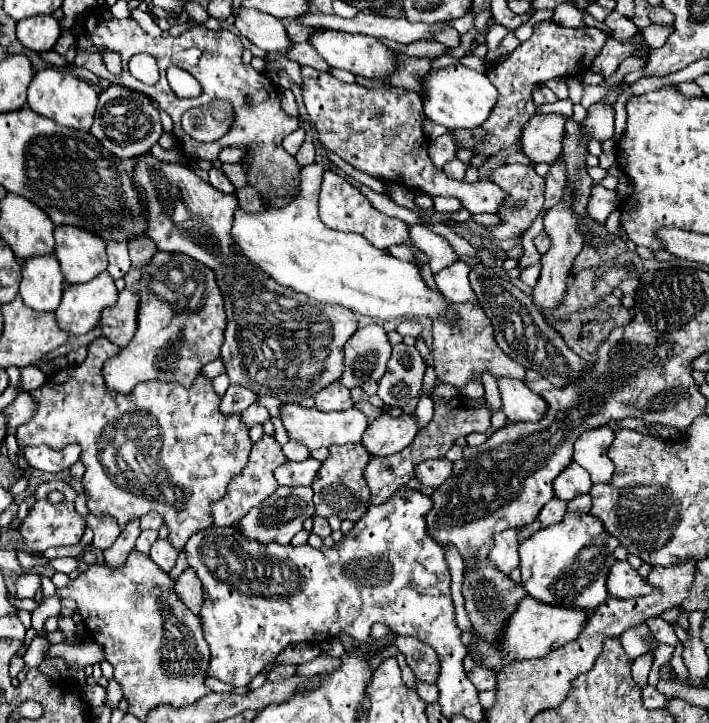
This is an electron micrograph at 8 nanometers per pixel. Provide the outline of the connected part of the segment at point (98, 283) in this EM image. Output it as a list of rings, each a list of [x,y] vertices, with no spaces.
[[[101,272],[85,284],[69,284],[63,290],[59,308],[55,310],[59,328],[71,334],[87,334],[99,322],[105,306],[113,306],[117,288],[111,274]]]

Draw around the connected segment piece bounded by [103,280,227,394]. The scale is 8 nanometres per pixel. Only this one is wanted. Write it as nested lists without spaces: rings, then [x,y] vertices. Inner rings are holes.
[[[209,282],[209,298],[201,300],[199,310],[179,310],[179,306],[171,306],[159,300],[153,290],[139,290],[139,308],[137,308],[137,330],[131,342],[119,350],[119,354],[111,356],[103,364],[103,380],[107,390],[115,390],[121,394],[129,394],[137,384],[149,380],[177,382],[189,388],[195,378],[201,374],[201,368],[219,358],[219,346],[223,344],[223,326],[225,310],[219,288]]]

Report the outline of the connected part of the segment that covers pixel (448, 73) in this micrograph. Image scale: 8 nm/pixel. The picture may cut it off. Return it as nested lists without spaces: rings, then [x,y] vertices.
[[[455,64],[455,66],[429,72],[423,78],[423,88],[425,88],[423,90],[425,116],[433,120],[435,124],[443,124],[449,130],[455,130],[455,128],[473,130],[481,126],[489,118],[499,96],[497,88],[491,86],[491,80],[485,74],[465,68],[463,64]]]

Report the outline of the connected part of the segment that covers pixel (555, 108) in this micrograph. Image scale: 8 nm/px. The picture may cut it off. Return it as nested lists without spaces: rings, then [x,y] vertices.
[[[557,100],[555,104],[544,104],[538,107],[541,114],[571,114],[571,100]]]

